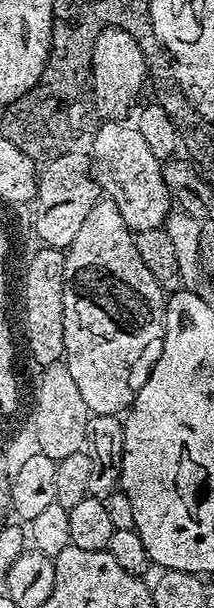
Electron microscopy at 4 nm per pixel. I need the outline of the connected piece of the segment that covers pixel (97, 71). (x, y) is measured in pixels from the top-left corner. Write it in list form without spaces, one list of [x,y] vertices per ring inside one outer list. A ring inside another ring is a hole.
[[[103,27],[99,35],[92,39],[92,50],[88,55],[88,83],[92,88],[94,107],[106,121],[118,121],[130,111],[130,103],[134,103],[147,86],[146,63],[148,57],[136,45],[136,37],[132,33],[124,33],[124,29]],[[126,54],[126,55],[122,55]]]

